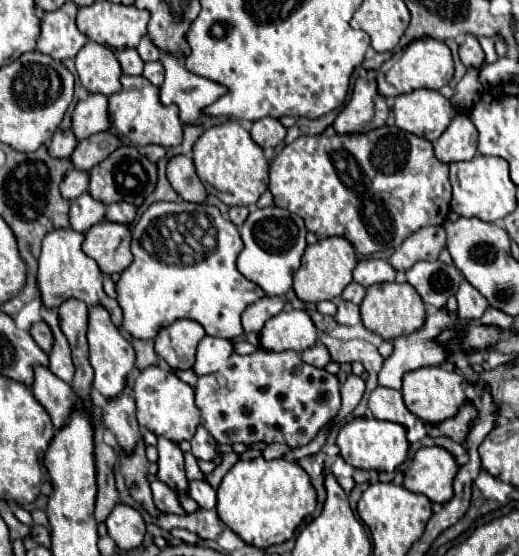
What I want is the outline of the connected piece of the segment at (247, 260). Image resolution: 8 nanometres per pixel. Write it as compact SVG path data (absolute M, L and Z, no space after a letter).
M271 205L265 209L253 209L239 231L245 243L245 249L237 259L239 271L249 281L257 283L269 297L283 297L291 289L293 273L299 269L307 247L305 221L287 209Z

